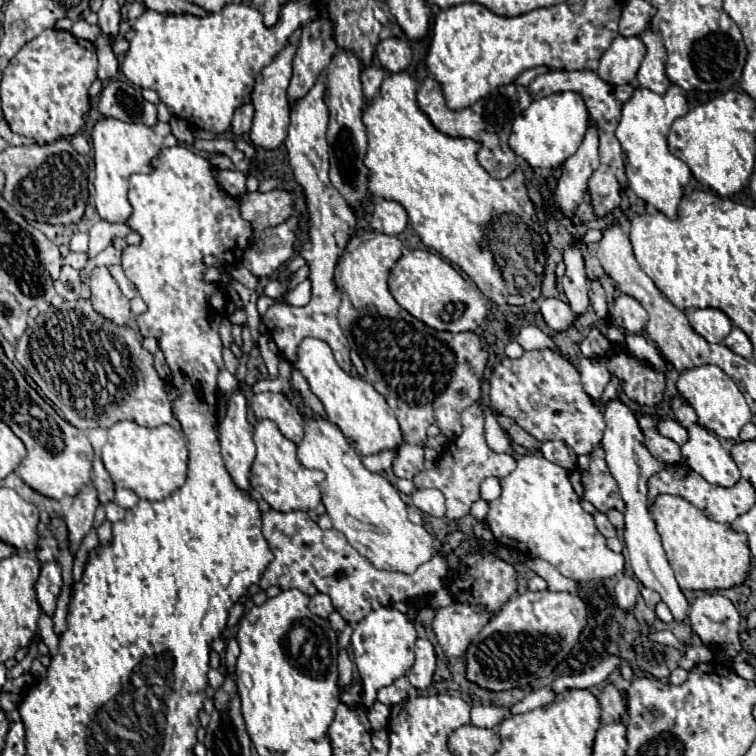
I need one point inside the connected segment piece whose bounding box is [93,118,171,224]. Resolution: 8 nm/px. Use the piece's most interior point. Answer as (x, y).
(121, 149)

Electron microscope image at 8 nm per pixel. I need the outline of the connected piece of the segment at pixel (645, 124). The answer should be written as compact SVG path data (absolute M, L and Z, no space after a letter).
M671 84L667 94L655 94L647 88L637 88L633 96L623 104L623 116L617 126L617 140L627 156L627 178L631 190L647 204L661 210L667 218L677 218L677 206L683 198L683 190L689 184L691 170L685 162L675 158L667 148L667 134L675 118L687 114L687 100L679 86Z

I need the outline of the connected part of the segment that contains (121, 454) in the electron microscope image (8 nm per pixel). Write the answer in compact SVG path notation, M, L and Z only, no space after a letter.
M123 420L107 430L107 444L101 448L103 464L111 480L127 490L133 490L145 500L163 500L185 482L187 474L187 444L183 432L163 424L159 428L143 428Z

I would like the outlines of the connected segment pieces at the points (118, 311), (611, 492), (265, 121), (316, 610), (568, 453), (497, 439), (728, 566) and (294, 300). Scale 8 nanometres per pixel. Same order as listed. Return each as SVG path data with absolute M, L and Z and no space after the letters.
M97 266L89 274L91 278L91 302L93 308L113 320L115 324L123 326L131 320L131 310L129 310L129 300L121 294L117 282L109 274L107 266Z
M595 446L591 454L589 468L581 474L581 486L583 486L583 500L591 502L599 512L607 514L609 510L625 510L625 502L617 490L615 478L609 474L607 462L605 462L605 450L603 446Z
M287 44L273 58L273 62L257 76L255 90L251 94L251 102L255 106L255 116L253 116L253 128L249 132L249 138L251 138L253 146L259 146L263 150L275 150L287 138L287 128L289 128L287 86L289 86L289 80L291 80L291 62L293 62L293 56L295 56L295 46Z
M315 594L311 596L311 602L309 602L309 610L321 618L327 618L331 612L333 612L333 606L331 606L331 598L327 594Z
M549 440L549 442L543 442L541 446L541 454L551 460L553 464L559 464L567 470L575 470L577 468L577 454L561 440Z
M483 406L483 410L485 410L485 436L487 436L489 448L495 452L507 452L511 448L511 442L505 430L499 426L497 416L487 406Z
M659 496L651 506L651 516L681 590L733 588L749 578L751 552L747 546L747 534L735 532L731 524L713 522L681 496Z
M303 280L295 290L287 292L285 302L293 304L293 306L305 306L309 302L309 296L311 296L311 284L309 284L309 280Z

